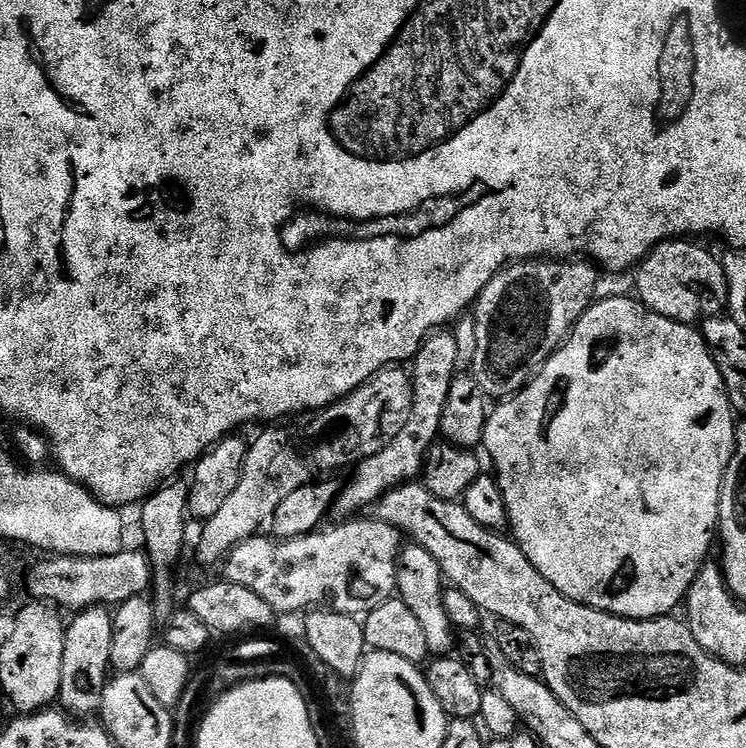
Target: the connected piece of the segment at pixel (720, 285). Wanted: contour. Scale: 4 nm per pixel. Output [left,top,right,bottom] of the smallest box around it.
[635,238,730,325]

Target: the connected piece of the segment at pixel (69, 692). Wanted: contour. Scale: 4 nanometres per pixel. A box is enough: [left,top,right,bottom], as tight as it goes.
[59,606,112,718]

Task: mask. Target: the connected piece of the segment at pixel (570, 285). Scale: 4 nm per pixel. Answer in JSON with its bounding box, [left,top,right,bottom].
[470,258,597,402]

